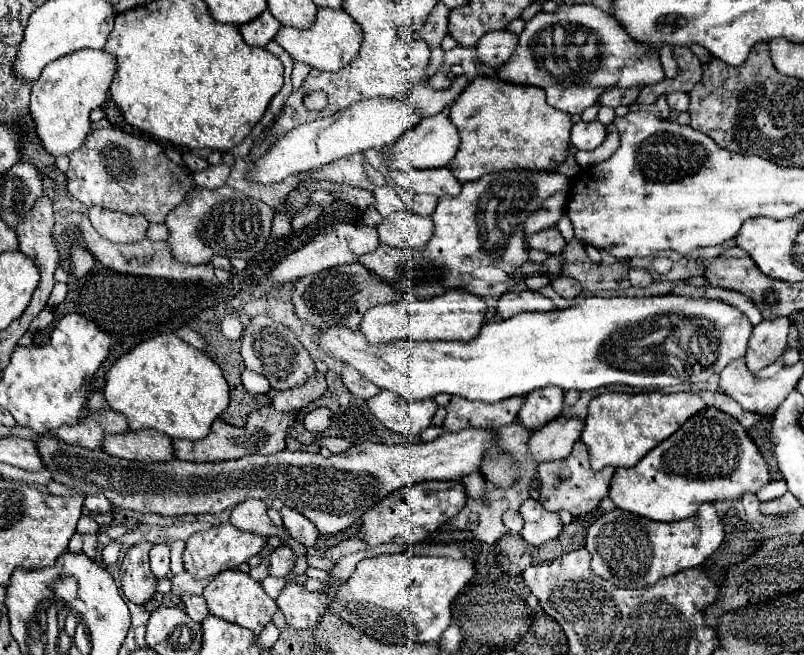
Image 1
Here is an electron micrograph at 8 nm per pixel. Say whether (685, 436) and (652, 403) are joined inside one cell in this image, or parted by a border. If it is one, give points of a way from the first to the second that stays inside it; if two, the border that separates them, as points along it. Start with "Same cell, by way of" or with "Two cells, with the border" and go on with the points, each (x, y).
Two cells, with the border (637, 465), (655, 446), (658, 446), (661, 442), (667, 440), (669, 436), (675, 434), (689, 418), (696, 416), (699, 412), (709, 407)

